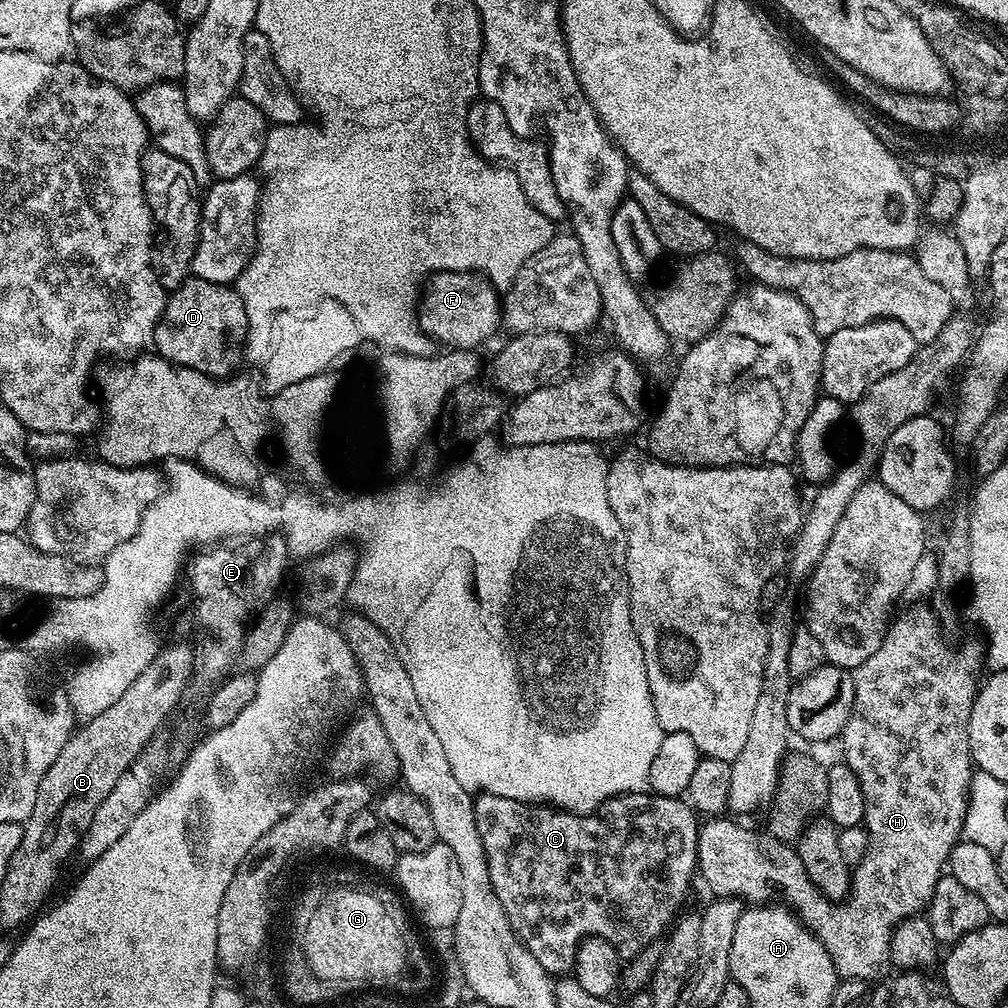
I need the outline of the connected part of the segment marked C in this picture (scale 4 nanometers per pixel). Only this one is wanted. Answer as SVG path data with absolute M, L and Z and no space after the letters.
M641 790L610 799L606 803L601 804L594 812L577 814L575 812L557 810L544 802L502 798L501 796L481 791L475 797L472 809L474 810L474 818L478 826L478 834L482 838L482 846L485 850L494 894L510 922L513 934L520 940L526 951L534 954L536 961L549 974L564 974L567 973L564 972L567 968L569 970L573 967L574 956L572 951L577 947L581 938L600 936L603 939L605 936L612 936L609 944L613 946L624 946L624 936L631 936L631 938L636 940L637 938L632 935L632 928L636 928L636 924L640 924L640 920L644 920L644 916L648 916L648 908L652 908L652 904L656 904L656 900L667 901L675 888L683 886L684 879L687 878L690 868L694 862L696 863L698 850L698 824L696 828L696 819L698 819L698 816L683 799L674 796L657 796L651 791Z

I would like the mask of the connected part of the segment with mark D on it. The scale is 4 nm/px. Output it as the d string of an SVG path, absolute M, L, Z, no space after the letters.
M189 278L171 289L164 301L164 315L160 317L154 333L155 351L171 364L188 368L188 362L194 362L194 348L210 346L210 338L222 330L231 333L236 315L239 317L241 312L240 294L235 287Z

